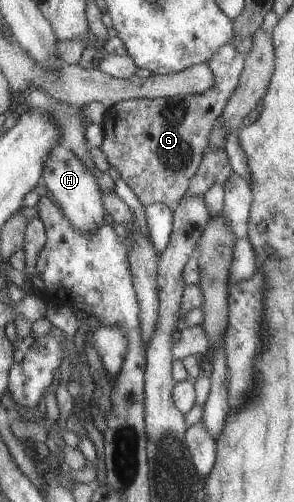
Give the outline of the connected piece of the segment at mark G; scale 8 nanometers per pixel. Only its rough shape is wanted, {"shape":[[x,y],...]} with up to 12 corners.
{"shape":[[244,53],[206,60],[204,93],[105,109],[98,148],[144,208],[199,170]]}

